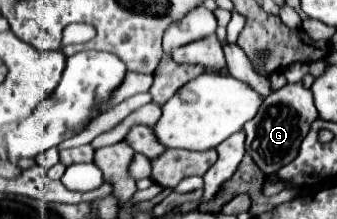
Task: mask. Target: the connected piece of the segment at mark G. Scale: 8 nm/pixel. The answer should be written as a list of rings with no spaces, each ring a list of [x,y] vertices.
[[[287,83],[285,87],[273,91],[269,97],[263,99],[259,113],[247,121],[245,125],[245,151],[257,163],[257,167],[265,173],[277,173],[281,167],[291,163],[297,153],[303,137],[309,133],[311,123],[319,117],[313,105],[313,93],[303,87],[303,83]]]

